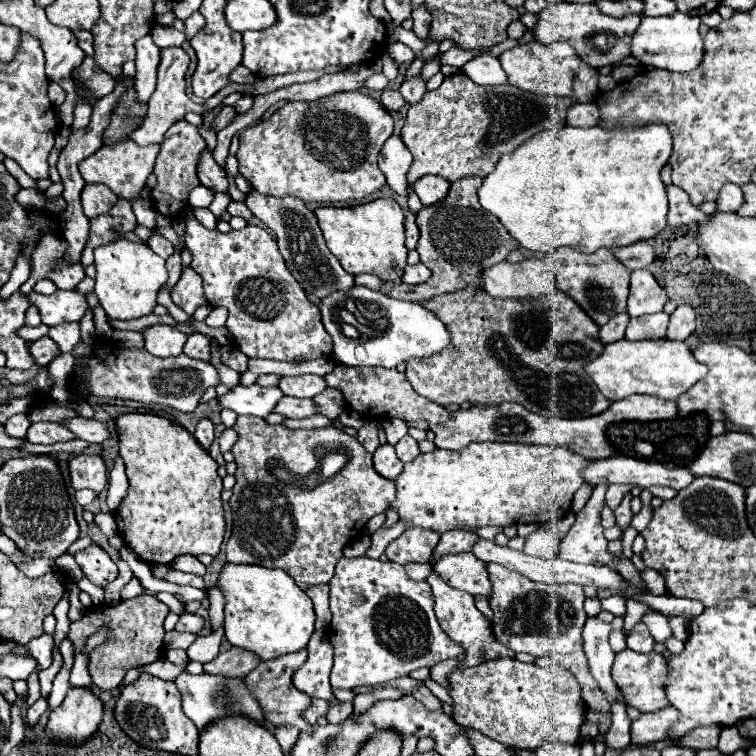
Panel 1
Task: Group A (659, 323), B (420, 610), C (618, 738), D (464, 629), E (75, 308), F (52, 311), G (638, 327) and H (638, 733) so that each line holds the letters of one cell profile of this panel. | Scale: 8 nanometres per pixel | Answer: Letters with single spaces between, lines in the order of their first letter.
A G
B
C
D
E F
H

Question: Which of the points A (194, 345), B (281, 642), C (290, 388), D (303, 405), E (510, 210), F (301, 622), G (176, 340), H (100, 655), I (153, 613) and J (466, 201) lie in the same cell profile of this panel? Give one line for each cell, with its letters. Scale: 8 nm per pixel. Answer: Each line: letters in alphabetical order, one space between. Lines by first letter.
A
B F
C
D
E
G
H I
J

